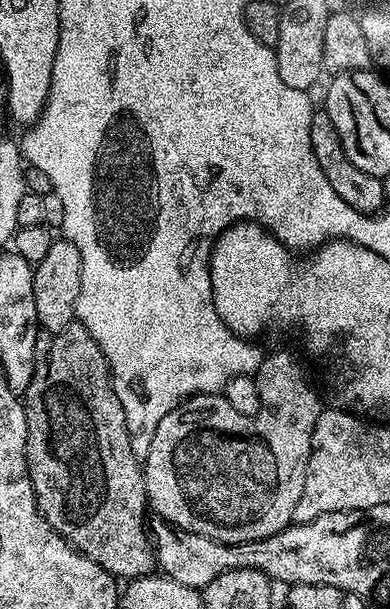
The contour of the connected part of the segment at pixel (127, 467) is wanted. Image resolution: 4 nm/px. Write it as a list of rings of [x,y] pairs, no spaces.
[[[73,323],[71,328],[55,333],[51,337],[48,349],[43,349],[39,357],[34,378],[30,386],[22,394],[24,413],[26,414],[26,454],[30,465],[30,475],[32,478],[32,489],[36,495],[36,505],[38,510],[50,522],[50,526],[61,536],[67,544],[77,548],[90,562],[98,562],[102,570],[106,570],[111,576],[123,578],[125,581],[136,580],[139,576],[150,576],[157,571],[156,549],[152,546],[149,525],[144,524],[144,515],[149,515],[150,505],[146,486],[144,485],[144,470],[141,461],[130,450],[130,438],[128,437],[128,427],[126,426],[126,414],[122,410],[122,402],[118,402],[118,394],[112,389],[112,377],[108,370],[108,359],[104,357],[103,350],[98,346],[98,342],[88,333],[83,324]]]

